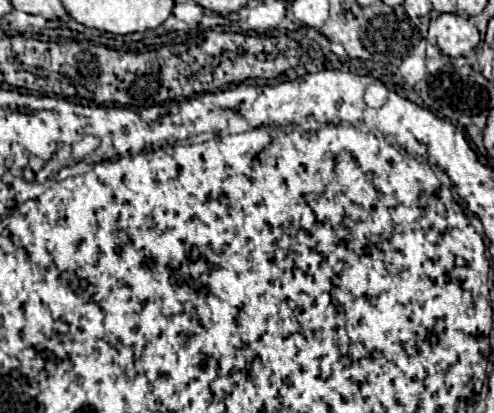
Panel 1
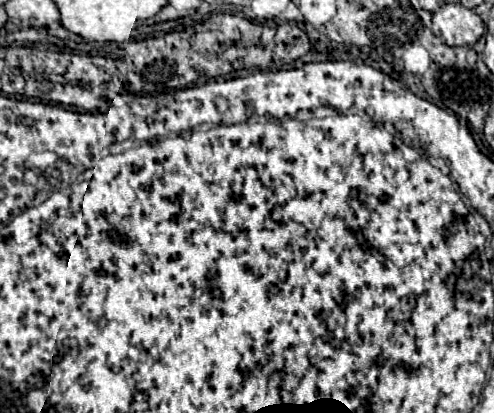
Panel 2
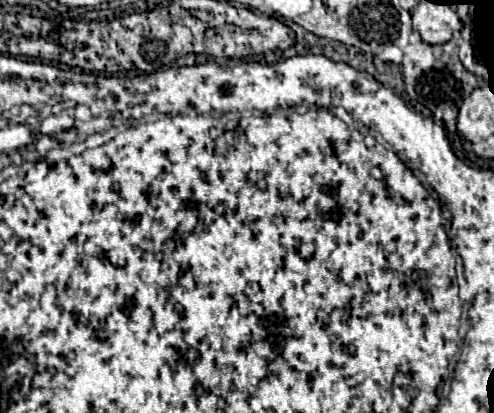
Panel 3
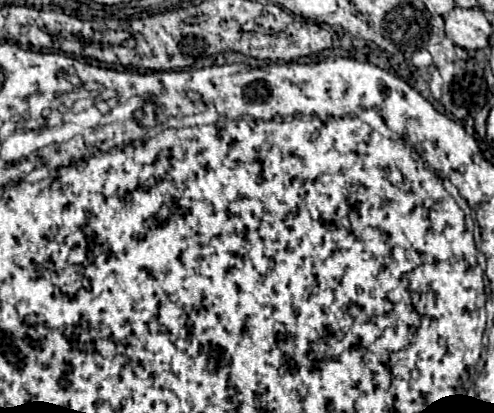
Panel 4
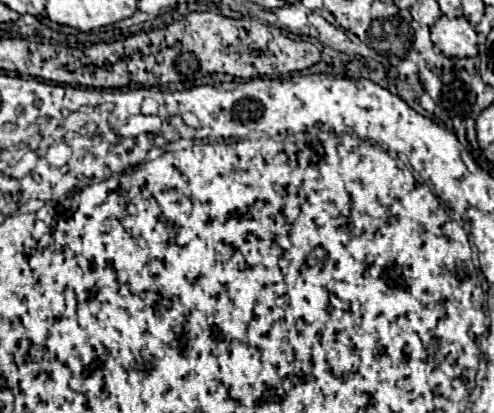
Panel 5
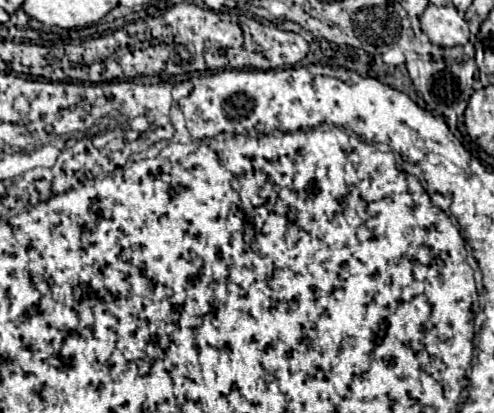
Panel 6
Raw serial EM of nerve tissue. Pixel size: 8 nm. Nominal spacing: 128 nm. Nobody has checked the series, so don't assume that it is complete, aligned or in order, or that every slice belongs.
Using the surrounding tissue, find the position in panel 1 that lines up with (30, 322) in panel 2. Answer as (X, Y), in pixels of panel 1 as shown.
(33, 312)

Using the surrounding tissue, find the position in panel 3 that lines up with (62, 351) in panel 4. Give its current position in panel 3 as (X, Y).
(35, 354)

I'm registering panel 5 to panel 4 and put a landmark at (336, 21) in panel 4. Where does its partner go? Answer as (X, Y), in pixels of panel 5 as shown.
(322, 35)

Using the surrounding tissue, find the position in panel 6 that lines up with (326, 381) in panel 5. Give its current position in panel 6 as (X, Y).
(323, 372)

